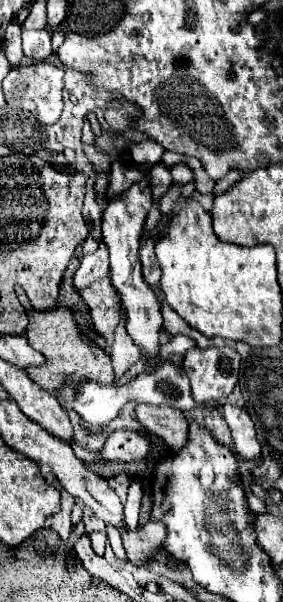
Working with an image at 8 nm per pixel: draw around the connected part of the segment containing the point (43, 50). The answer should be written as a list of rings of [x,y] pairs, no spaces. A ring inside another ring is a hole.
[[[22,30],[24,56],[34,60],[46,60],[54,54],[48,30]]]

